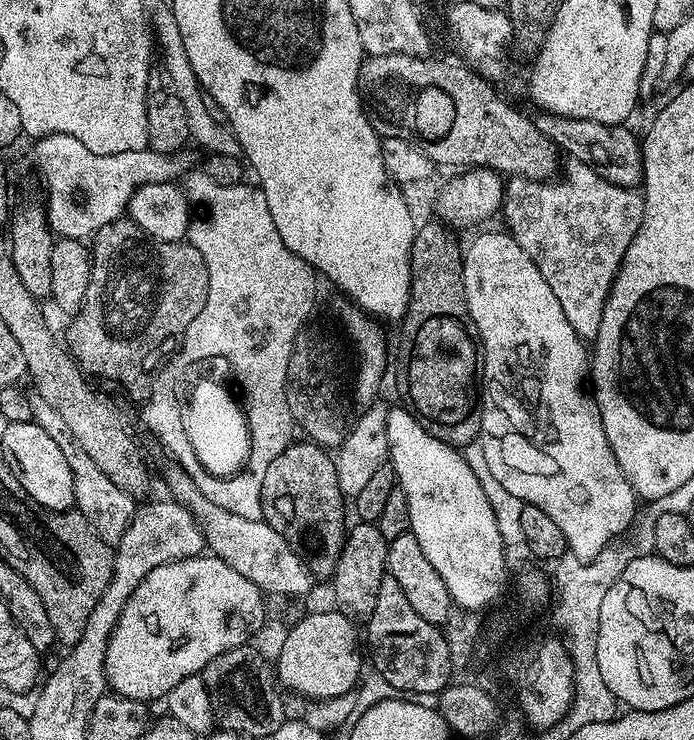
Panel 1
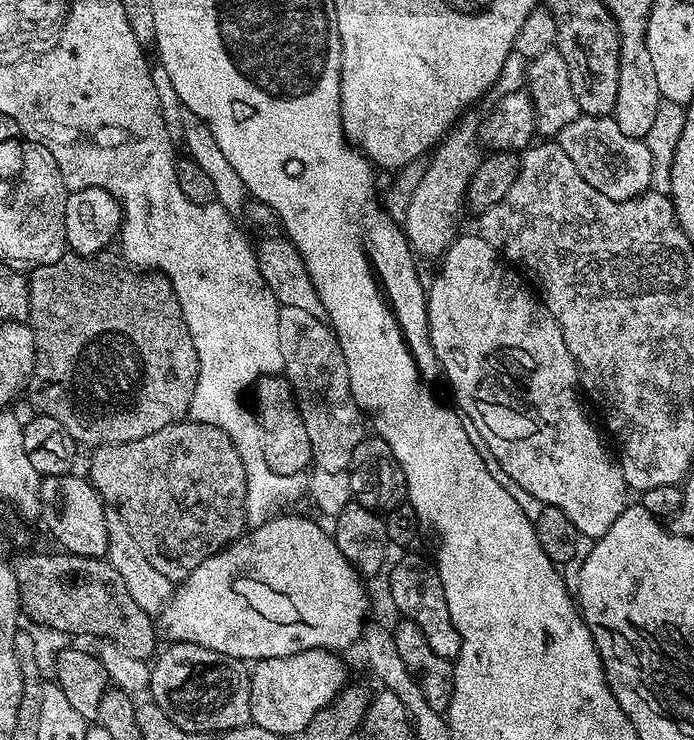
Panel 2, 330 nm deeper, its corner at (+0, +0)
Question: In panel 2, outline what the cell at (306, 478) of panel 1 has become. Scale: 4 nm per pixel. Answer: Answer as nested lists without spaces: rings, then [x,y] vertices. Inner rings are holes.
[[[283,375],[261,376],[254,385],[255,391],[254,411],[262,430],[266,466],[270,466],[274,474],[299,477],[300,471],[306,466],[309,467],[313,461],[309,435],[306,434],[305,423],[302,422],[302,414],[299,413],[291,386]]]

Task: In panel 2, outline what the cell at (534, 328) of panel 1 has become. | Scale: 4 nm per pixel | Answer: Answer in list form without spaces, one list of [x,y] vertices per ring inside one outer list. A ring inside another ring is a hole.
[[[479,234],[464,235],[457,235],[456,239],[452,241],[452,245],[444,251],[444,255],[438,264],[440,269],[437,270],[432,284],[430,280],[426,288],[428,338],[436,355],[439,371],[444,371],[444,376],[448,379],[449,386],[452,387],[452,396],[456,399],[457,404],[455,407],[463,413],[474,432],[474,427],[476,427],[477,433],[475,432],[475,435],[478,437],[479,443],[483,445],[486,452],[486,447],[488,447],[489,453],[487,452],[487,455],[493,461],[496,459],[500,463],[498,465],[499,471],[510,474],[510,478],[514,478],[514,482],[518,482],[518,486],[522,486],[522,490],[534,494],[534,498],[541,500],[545,506],[562,510],[562,514],[566,514],[566,518],[570,518],[570,522],[574,522],[574,526],[580,531],[580,535],[595,538],[606,534],[606,530],[610,530],[614,518],[618,518],[618,514],[622,514],[622,510],[629,503],[630,489],[624,480],[617,457],[613,455],[610,448],[610,453],[608,453],[608,448],[604,445],[605,437],[602,435],[601,429],[599,427],[596,429],[592,425],[592,420],[588,417],[587,410],[584,409],[585,401],[578,391],[578,365],[566,346],[566,338],[562,338],[562,330],[558,326],[558,322],[546,310],[546,306],[541,304],[539,295],[529,287],[525,277],[517,269],[505,263]]]

